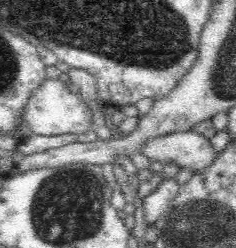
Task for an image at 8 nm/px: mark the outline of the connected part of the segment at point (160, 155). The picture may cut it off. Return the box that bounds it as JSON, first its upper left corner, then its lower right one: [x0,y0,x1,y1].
[135,129,220,175]

